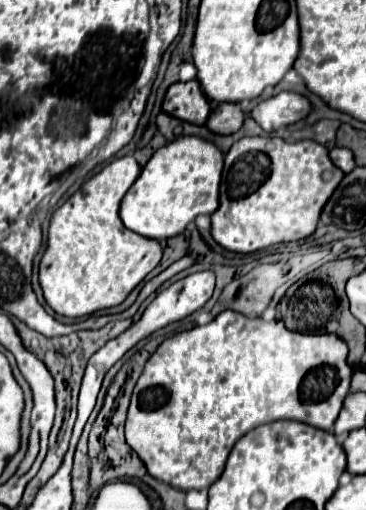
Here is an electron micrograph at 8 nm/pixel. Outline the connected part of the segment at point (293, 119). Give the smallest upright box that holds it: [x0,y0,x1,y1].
[249,91,311,131]

